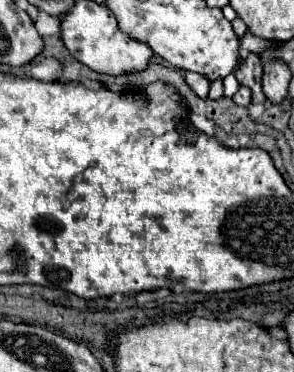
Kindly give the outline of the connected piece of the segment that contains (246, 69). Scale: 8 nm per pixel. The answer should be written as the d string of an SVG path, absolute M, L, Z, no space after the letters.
M250 53L242 65L234 71L240 85L246 85L252 91L252 103L264 103L266 97L262 93L262 61L258 55Z

